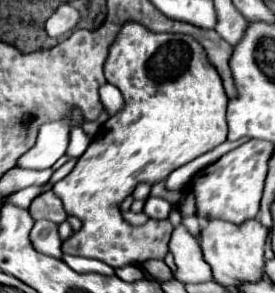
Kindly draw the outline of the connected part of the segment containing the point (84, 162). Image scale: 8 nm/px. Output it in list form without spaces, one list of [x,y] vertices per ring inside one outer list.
[[[125,22],[125,26],[119,30],[115,42],[109,48],[109,56],[103,70],[107,82],[115,84],[121,90],[123,108],[99,128],[85,154],[77,160],[75,168],[53,186],[53,192],[63,202],[65,212],[69,216],[77,216],[82,222],[81,229],[63,242],[62,251],[64,254],[97,258],[113,268],[121,268],[127,264],[139,266],[141,262],[151,258],[165,258],[173,226],[169,220],[147,220],[145,226],[133,228],[121,218],[119,204],[133,194],[139,182],[147,182],[149,186],[153,186],[165,180],[179,166],[223,144],[227,140],[227,96],[217,70],[207,60],[205,48],[195,38],[167,32],[157,34],[137,22]]]

